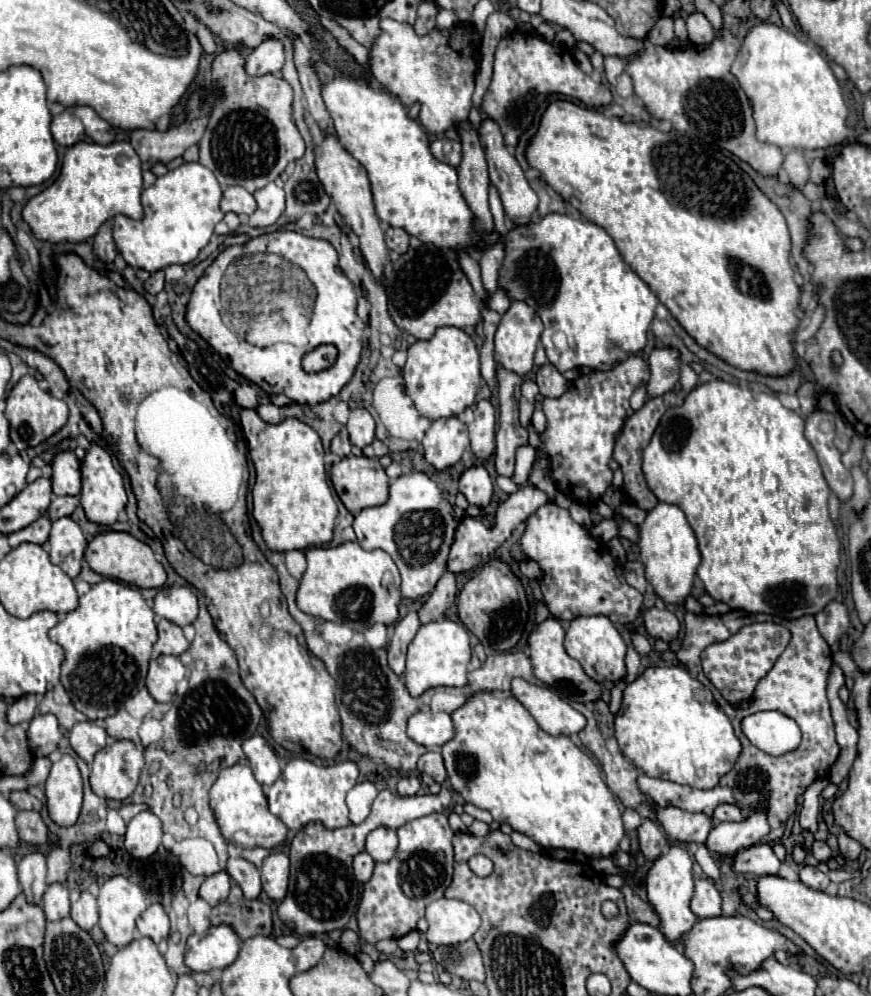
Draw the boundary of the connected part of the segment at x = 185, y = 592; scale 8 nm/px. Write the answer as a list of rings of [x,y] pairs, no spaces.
[[[185,586],[159,588],[159,592],[155,596],[153,612],[159,618],[165,618],[165,620],[175,622],[179,626],[193,624],[197,612],[199,612],[197,596]]]

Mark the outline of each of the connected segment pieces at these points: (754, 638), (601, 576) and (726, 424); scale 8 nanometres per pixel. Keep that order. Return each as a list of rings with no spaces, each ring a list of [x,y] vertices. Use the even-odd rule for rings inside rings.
[[[765,622],[765,624],[743,626],[729,640],[715,642],[703,650],[703,654],[701,654],[703,672],[715,684],[715,688],[723,694],[723,698],[735,706],[753,696],[753,692],[759,684],[759,678],[767,676],[767,672],[773,668],[777,658],[787,648],[789,638],[791,636],[789,636],[787,628],[781,624]]]
[[[549,502],[533,512],[527,520],[521,548],[527,558],[535,560],[541,566],[543,578],[539,586],[543,592],[543,602],[557,620],[603,614],[621,626],[635,622],[643,602],[641,592],[619,576],[617,564],[611,558],[609,550],[597,542],[583,526],[571,520],[565,508]]]
[[[711,380],[707,384],[699,384],[695,390],[691,390],[681,406],[669,408],[649,446],[643,450],[643,474],[647,476],[647,484],[653,490],[653,494],[659,498],[659,502],[669,502],[679,506],[689,526],[695,532],[695,538],[699,542],[701,550],[701,564],[697,568],[697,576],[701,578],[705,590],[709,596],[717,602],[725,602],[731,608],[741,608],[745,612],[763,612],[771,616],[781,616],[785,620],[797,620],[807,614],[821,612],[835,596],[837,596],[837,568],[839,568],[839,536],[835,530],[835,524],[829,516],[827,500],[829,500],[829,486],[823,478],[819,460],[815,456],[815,450],[803,436],[803,418],[797,416],[793,410],[785,408],[777,394],[773,392],[755,392],[755,390],[743,390],[738,384],[732,384],[723,380]]]

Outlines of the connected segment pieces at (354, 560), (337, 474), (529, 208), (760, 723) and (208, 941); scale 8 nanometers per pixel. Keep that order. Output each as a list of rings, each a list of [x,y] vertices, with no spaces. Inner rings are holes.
[[[343,542],[335,548],[313,546],[305,550],[307,570],[299,582],[297,606],[309,616],[345,624],[357,632],[375,622],[393,624],[399,618],[399,570],[383,550],[363,550],[357,542]]]
[[[347,456],[333,464],[329,476],[337,496],[351,514],[369,506],[381,506],[389,498],[389,478],[379,458]]]
[[[491,118],[481,120],[479,136],[481,136],[483,148],[485,148],[485,156],[487,156],[491,184],[499,190],[501,202],[505,206],[505,214],[515,224],[527,224],[535,216],[535,210],[537,210],[537,194],[531,190],[531,186],[529,186],[529,182],[527,182],[527,178],[525,178],[519,162],[511,156],[509,148],[505,146],[505,140],[503,140],[503,134],[499,130],[499,124],[495,120],[491,120]]]
[[[779,712],[751,714],[743,720],[741,728],[751,744],[771,756],[793,752],[801,744],[797,724]]]
[[[225,924],[209,928],[203,934],[193,934],[187,940],[185,966],[193,972],[223,970],[235,962],[239,938]]]

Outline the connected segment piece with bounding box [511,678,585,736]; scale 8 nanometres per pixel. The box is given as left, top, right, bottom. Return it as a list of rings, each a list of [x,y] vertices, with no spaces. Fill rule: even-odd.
[[[513,678],[511,692],[549,734],[571,736],[585,728],[585,716],[547,686],[537,686],[525,682],[523,678]]]

